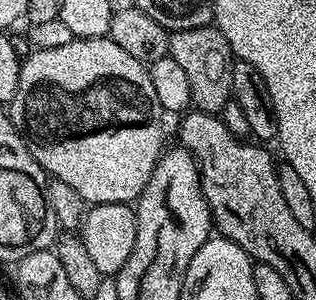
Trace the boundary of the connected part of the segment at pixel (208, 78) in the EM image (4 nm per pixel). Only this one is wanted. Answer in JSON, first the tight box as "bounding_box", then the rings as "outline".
{"bounding_box":[168,25,234,115],"outline":[[[214,25],[173,31],[168,36],[168,54],[182,65],[190,83],[191,106],[208,115],[220,115],[232,98],[234,56],[222,29]]]}

